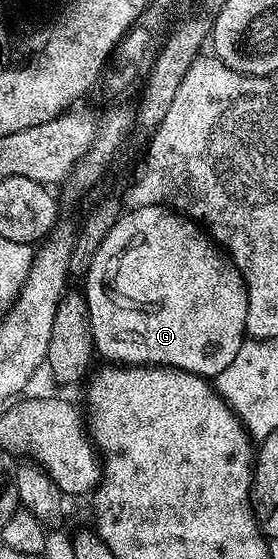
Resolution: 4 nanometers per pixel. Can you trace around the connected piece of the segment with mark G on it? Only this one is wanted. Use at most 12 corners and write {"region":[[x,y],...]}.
{"region":[[162,204],[120,215],[85,281],[96,353],[214,378],[243,276]]}

